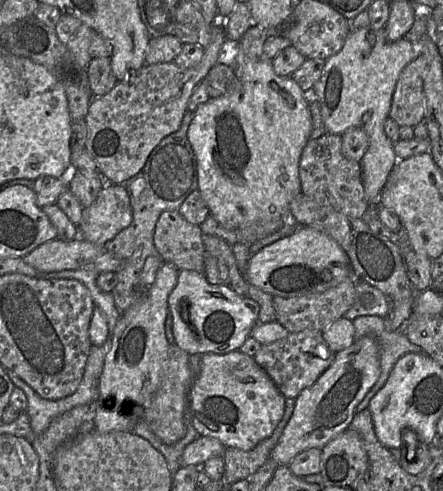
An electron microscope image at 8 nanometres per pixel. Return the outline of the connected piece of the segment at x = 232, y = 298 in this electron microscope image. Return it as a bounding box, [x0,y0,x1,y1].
[168,270,259,355]

